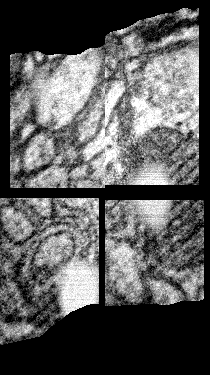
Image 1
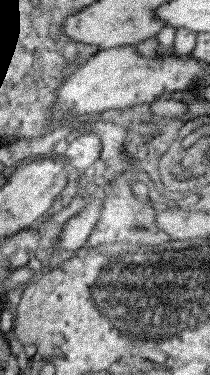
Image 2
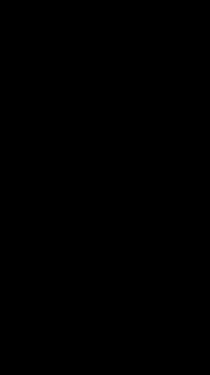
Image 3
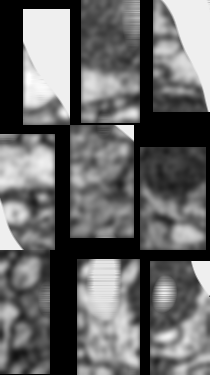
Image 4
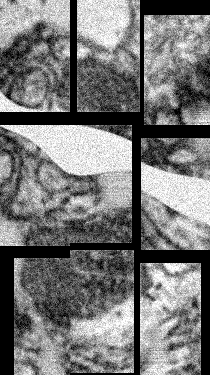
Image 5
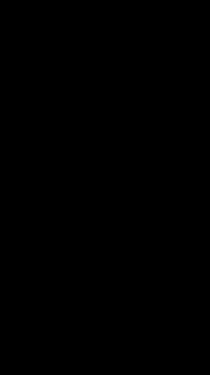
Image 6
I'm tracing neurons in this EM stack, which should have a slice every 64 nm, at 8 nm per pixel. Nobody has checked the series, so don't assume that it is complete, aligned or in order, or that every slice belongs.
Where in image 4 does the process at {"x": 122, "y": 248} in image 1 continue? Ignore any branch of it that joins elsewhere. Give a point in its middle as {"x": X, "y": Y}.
{"x": 183, "y": 234}

